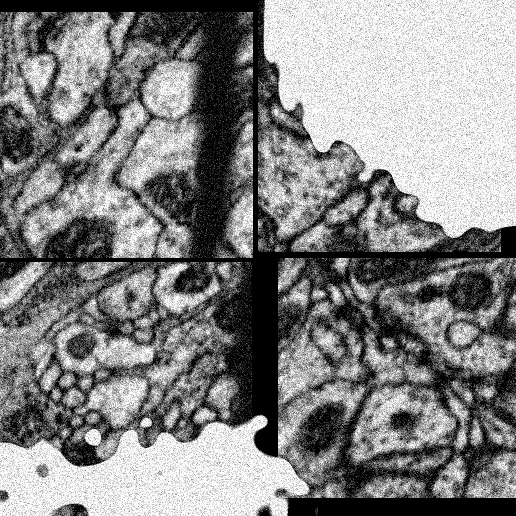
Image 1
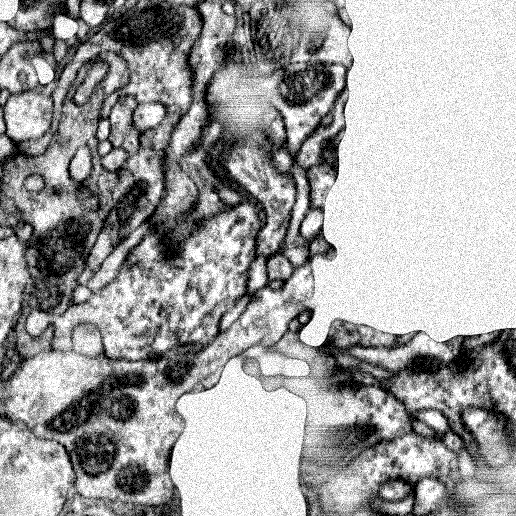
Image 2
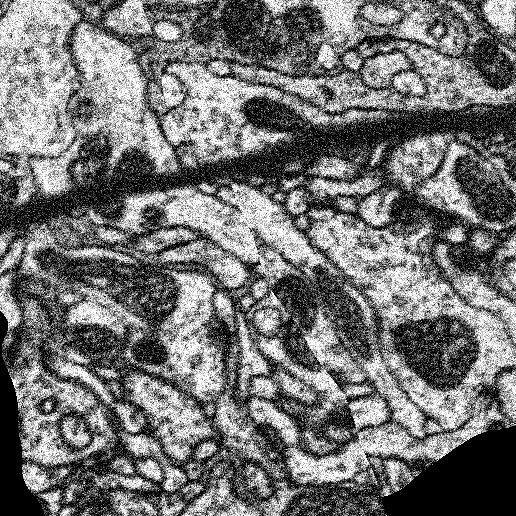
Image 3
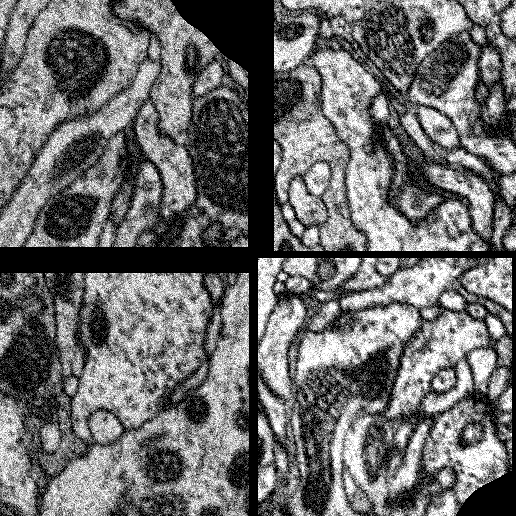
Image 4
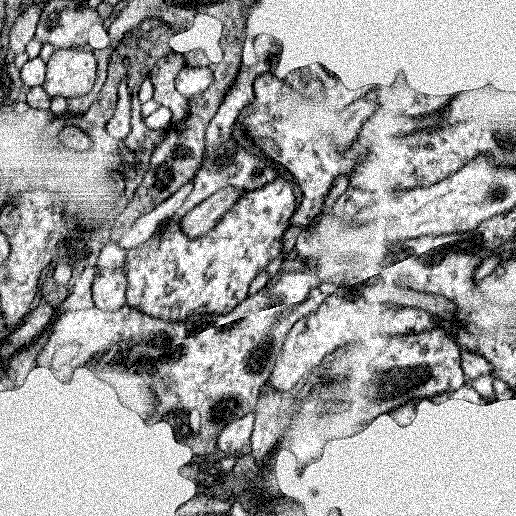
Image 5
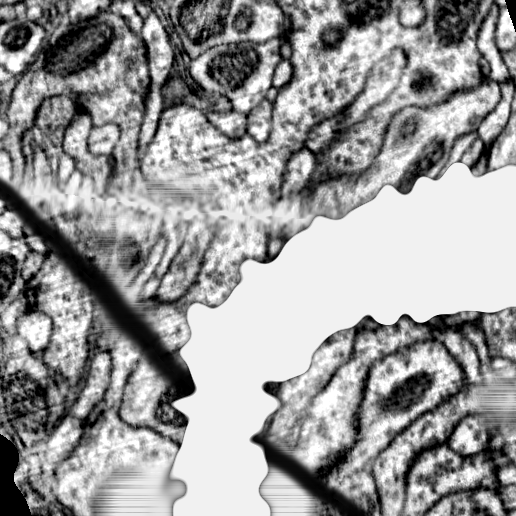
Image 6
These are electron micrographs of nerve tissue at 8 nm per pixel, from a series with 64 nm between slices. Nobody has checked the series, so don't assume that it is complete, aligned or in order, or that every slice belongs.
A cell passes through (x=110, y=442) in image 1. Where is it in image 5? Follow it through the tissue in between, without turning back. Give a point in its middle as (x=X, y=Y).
(x=74, y=138)

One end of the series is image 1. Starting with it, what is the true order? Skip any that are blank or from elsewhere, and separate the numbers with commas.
1, 6, 5, 2, 4, 3

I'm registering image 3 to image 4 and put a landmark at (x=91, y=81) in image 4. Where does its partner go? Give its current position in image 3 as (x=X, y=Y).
(x=422, y=362)

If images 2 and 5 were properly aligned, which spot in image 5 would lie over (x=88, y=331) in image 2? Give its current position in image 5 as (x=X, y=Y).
(x=114, y=288)

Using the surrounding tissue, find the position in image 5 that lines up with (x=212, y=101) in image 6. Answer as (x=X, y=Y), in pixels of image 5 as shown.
(x=311, y=82)

